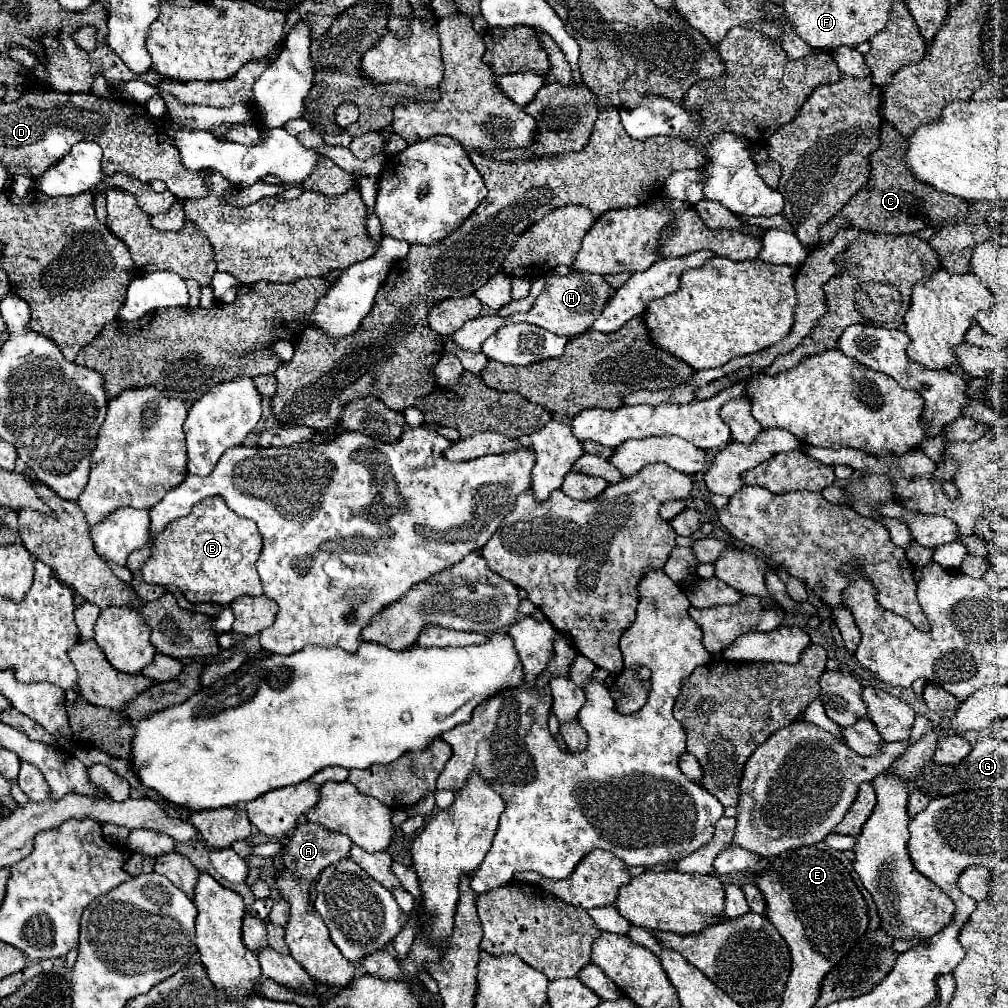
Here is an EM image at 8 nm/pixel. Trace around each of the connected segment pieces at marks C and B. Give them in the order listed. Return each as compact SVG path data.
M882 124L880 128L880 146L876 152L868 156L870 176L868 184L864 184L848 204L832 216L826 224L820 226L820 244L828 244L840 228L852 226L868 232L890 232L890 234L914 234L922 228L936 228L946 220L966 218L970 212L970 204L956 196L948 196L944 192L936 192L932 186L916 180L912 172L908 172L902 162L904 156L904 136L896 132L890 124Z
M210 496L198 502L192 512L184 518L170 522L150 544L150 556L142 564L142 574L148 584L162 584L162 586L176 586L184 592L186 600L196 602L216 602L216 604L230 604L238 596L260 596L262 582L256 572L256 560L262 550L262 536L258 532L256 522L238 516L232 512L220 496Z

